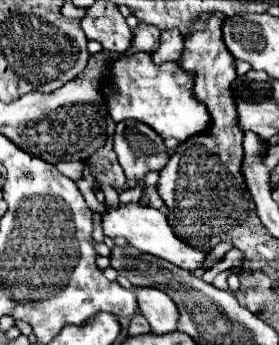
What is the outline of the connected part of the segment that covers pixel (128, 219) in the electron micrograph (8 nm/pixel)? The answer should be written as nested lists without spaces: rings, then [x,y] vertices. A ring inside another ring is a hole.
[[[121,204],[117,210],[109,208],[105,214],[103,214],[103,230],[105,230],[105,236],[109,238],[117,238],[117,236],[123,236],[131,246],[147,252],[147,254],[153,254],[153,256],[159,256],[179,268],[185,268],[185,270],[209,270],[211,266],[215,266],[219,260],[213,260],[213,262],[205,262],[205,258],[209,256],[211,250],[207,248],[195,248],[195,246],[189,246],[185,244],[181,238],[175,236],[169,220],[165,214],[161,214],[159,210],[153,210],[153,208],[147,208],[147,206],[141,206],[141,204]]]

